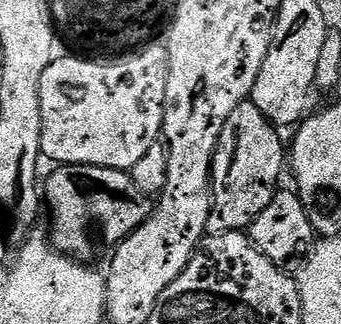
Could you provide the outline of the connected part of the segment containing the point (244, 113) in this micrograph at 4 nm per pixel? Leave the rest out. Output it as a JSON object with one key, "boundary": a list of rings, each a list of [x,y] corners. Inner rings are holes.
{"boundary":[[[246,101],[239,105],[239,109],[235,109],[235,113],[231,113],[231,117],[227,117],[227,121],[223,125],[223,133],[217,142],[217,152],[213,158],[213,212],[209,218],[209,231],[220,233],[222,231],[240,231],[244,232],[255,221],[255,217],[259,217],[259,213],[263,213],[263,209],[267,209],[267,205],[271,205],[271,201],[277,196],[281,183],[281,170],[285,167],[285,151],[287,155],[287,147],[281,144],[278,128],[270,123],[269,118],[263,113],[259,113],[259,109],[252,101]]]}

